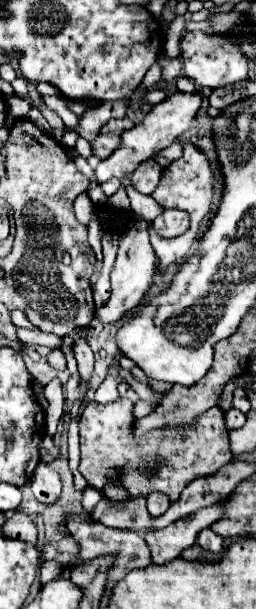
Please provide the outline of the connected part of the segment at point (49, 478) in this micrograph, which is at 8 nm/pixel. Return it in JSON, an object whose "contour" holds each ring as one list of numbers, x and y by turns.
{"contour":[[38,463,32,479,30,479,30,487,34,495,42,495,42,497,56,497,60,495,62,483,60,483,60,475,50,469,44,463]]}

